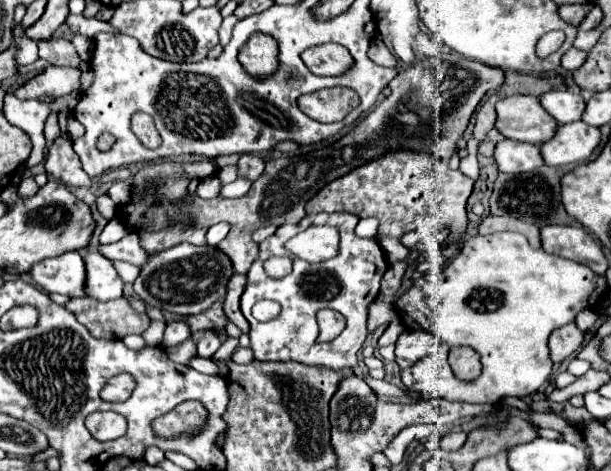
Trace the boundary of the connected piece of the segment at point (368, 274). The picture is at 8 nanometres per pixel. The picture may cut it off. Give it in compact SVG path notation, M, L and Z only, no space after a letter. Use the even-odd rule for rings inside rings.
M350 213L306 215L300 223L294 223L294 225L288 223L288 225L278 227L278 231L276 231L272 237L268 237L264 243L260 243L260 257L258 257L258 261L252 265L252 269L248 271L248 285L246 285L246 291L244 291L244 295L242 295L242 313L244 313L244 317L246 317L248 323L250 323L250 345L252 345L252 351L254 351L254 359L256 359L256 361L298 361L298 363L302 363L302 365L326 367L326 369L334 369L334 371L344 369L344 367L354 367L354 365L358 363L356 353L360 351L364 339L368 337L368 327L366 327L366 321L368 321L368 305L376 299L376 295L378 295L378 291L380 291L380 281L382 281L382 275L384 275L386 269L388 269L388 263L386 263L384 251L380 249L380 245L378 245L376 239L360 239L360 237L356 237L356 233L354 233L356 221L358 221L356 215L350 215ZM324 223L326 223L326 225L336 225L338 231L340 231L340 255L338 255L338 257L334 257L334 259L330 259L330 261L324 261L324 263L318 263L318 265L310 265L310 263L306 263L306 261L300 261L298 257L294 257L290 251L284 249L284 243L286 243L292 235L296 235L296 233L300 233L300 231L312 227L312 225L324 225ZM274 255L284 255L284 257L290 257L290 259L292 259L294 269L292 269L292 273L290 273L288 277L284 277L284 279L272 279L272 277L266 275L262 263L264 263L264 259L274 257ZM260 299L274 299L274 301L278 301L278 303L282 305L282 313L280 313L276 319L268 321L268 323L256 321L256 319L252 317L252 305L254 305L256 301L260 301ZM324 307L330 307L330 309L340 311L340 313L346 317L346 329L344 329L334 341L330 341L330 343L320 343L320 345L318 345L318 343L316 343L316 339L318 339L318 321L316 321L316 313L318 313L320 309L324 309Z

